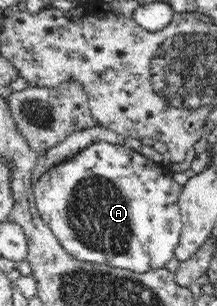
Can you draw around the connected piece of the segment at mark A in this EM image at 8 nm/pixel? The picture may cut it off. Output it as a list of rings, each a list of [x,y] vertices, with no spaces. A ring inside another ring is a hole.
[[[98,142],[86,145],[74,157],[66,159],[47,172],[43,173],[38,181],[33,183],[33,191],[36,197],[36,208],[42,216],[44,223],[54,232],[54,236],[62,244],[62,247],[74,258],[81,262],[87,261],[92,263],[101,263],[110,267],[128,269],[136,273],[146,273],[150,269],[162,269],[164,265],[175,256],[175,247],[180,239],[183,223],[179,210],[179,198],[182,192],[183,185],[178,184],[168,166],[158,161],[150,160],[145,155],[138,153],[135,149],[128,145],[111,144],[108,142]]]

